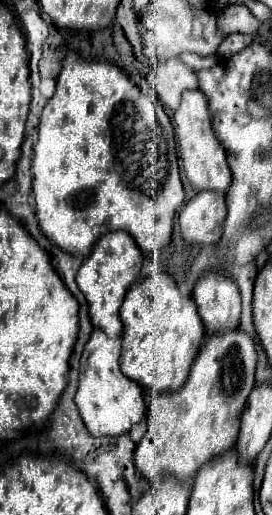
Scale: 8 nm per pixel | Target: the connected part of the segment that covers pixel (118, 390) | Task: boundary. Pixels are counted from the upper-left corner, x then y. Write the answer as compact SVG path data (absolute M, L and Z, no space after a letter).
M95 329L95 333L91 333L91 341L87 341L87 349L83 351L79 389L75 397L79 413L87 425L87 431L93 437L125 435L131 431L135 423L143 419L147 411L143 389L121 373L119 357L121 357L121 337L111 339L103 331Z

